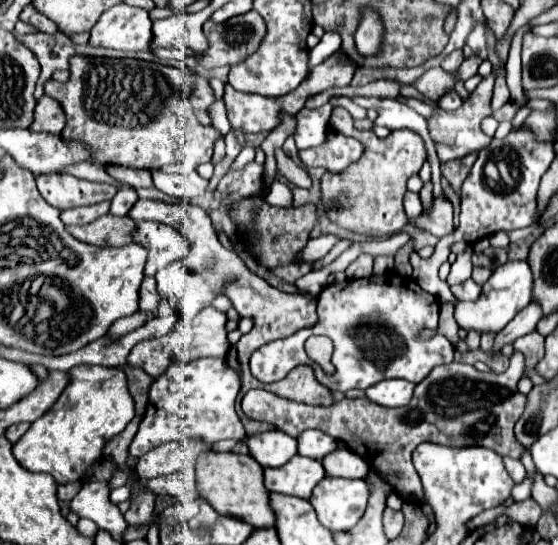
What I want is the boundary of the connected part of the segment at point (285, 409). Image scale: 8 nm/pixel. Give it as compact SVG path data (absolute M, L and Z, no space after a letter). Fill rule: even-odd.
M513 351L511 365L505 373L481 373L467 363L439 365L431 371L427 381L415 387L415 395L403 409L381 407L367 397L341 399L329 407L307 405L283 399L265 389L251 389L243 397L243 413L249 419L265 421L285 431L291 437L299 437L305 429L319 429L335 439L343 439L347 449L359 453L371 467L383 471L393 491L405 501L423 503L421 479L411 463L413 449L423 441L433 441L451 447L481 445L495 449L499 455L521 459L525 447L513 435L513 425L527 407L527 395L519 393L517 381L525 371L525 357Z

